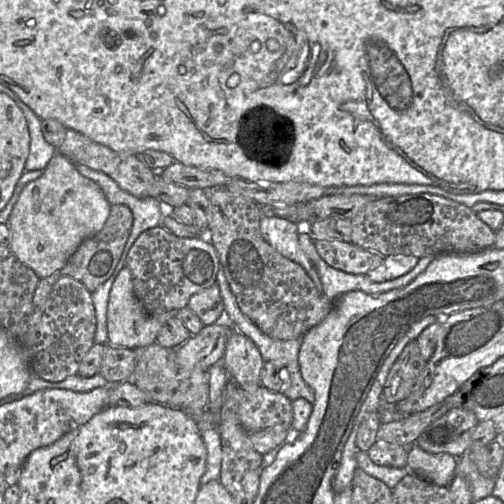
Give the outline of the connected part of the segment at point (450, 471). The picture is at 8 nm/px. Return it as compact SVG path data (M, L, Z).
M416 443L408 447L407 467L411 473L439 486L447 487L453 481L457 461L447 453L428 453Z

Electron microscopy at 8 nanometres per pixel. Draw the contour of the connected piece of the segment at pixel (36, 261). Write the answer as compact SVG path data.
M56 152L45 167L43 174L22 189L10 213L8 227L12 237L11 253L30 267L40 279L48 277L65 266L84 239L95 235L102 229L109 213L110 203L100 186L80 174L71 160Z

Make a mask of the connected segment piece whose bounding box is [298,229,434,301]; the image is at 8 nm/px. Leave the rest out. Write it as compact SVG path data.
M301 230L298 239L300 248L318 272L324 295L332 301L337 301L340 296L351 291L363 291L369 295L380 295L403 288L424 272L434 260L434 258L429 259L429 256L420 258L418 264L409 273L394 280L378 283L371 281L367 275L350 274L329 266L317 252L314 239L309 231Z

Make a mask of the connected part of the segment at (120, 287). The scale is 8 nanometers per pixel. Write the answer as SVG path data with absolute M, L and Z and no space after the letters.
M125 265L118 275L116 276L113 285L111 287L107 306L107 335L108 344L113 347L128 347L128 348L138 348L150 345L156 342L157 334L160 328L172 317L176 317L178 310L171 310L159 315L149 314L139 302L134 294L132 276L130 269Z

